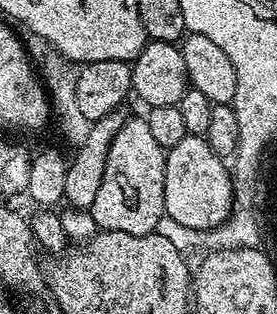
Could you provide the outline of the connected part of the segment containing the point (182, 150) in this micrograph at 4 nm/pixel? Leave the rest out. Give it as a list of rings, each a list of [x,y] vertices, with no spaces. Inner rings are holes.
[[[202,136],[181,138],[177,146],[166,149],[165,212],[192,230],[210,230],[227,222],[233,211],[233,176],[224,157],[213,154]]]

